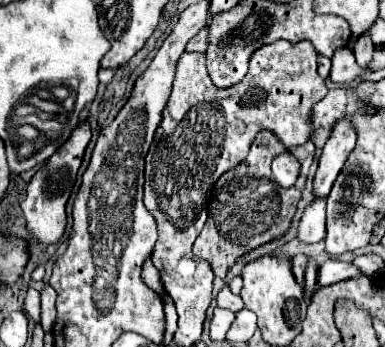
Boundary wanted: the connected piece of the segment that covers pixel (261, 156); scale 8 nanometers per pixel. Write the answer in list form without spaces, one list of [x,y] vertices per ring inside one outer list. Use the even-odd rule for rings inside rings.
[[[260,131],[248,151],[248,157],[234,169],[222,173],[222,177],[216,181],[210,197],[210,205],[208,205],[208,221],[200,231],[198,239],[194,241],[194,255],[210,261],[216,277],[224,277],[228,269],[236,263],[236,259],[248,255],[250,251],[254,251],[256,247],[268,241],[284,237],[296,215],[298,201],[304,191],[304,183],[306,183],[312,159],[314,159],[312,141],[308,141],[306,145],[288,149],[282,145],[282,141],[278,141],[274,133]],[[284,151],[292,153],[302,163],[302,175],[296,181],[296,185],[290,189],[280,187],[274,181],[270,171],[272,159]]]

